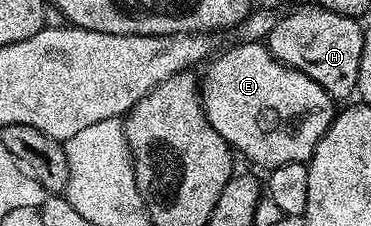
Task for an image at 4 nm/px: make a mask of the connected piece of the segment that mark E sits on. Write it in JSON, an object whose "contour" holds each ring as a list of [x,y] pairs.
{"contour":[[[263,43],[236,44],[224,55],[216,54],[206,64],[203,79],[201,75],[201,102],[209,125],[228,147],[264,169],[307,163],[336,117],[336,100],[305,73],[277,62]]]}

